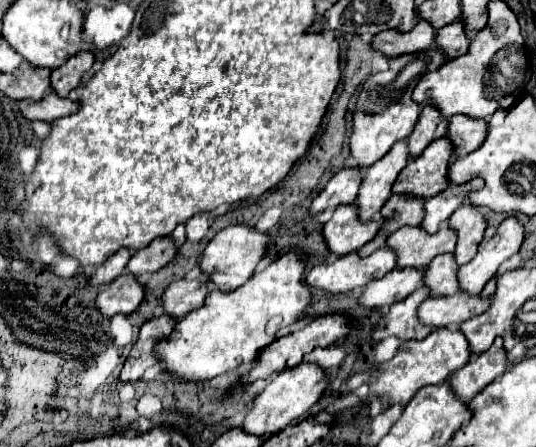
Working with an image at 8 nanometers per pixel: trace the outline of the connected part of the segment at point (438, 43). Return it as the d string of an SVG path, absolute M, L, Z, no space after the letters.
M457 20L457 22L447 24L445 28L437 30L437 36L435 36L435 48L441 50L441 52L445 54L447 60L453 60L453 58L465 54L467 48L469 48L469 38L465 36L463 22Z

